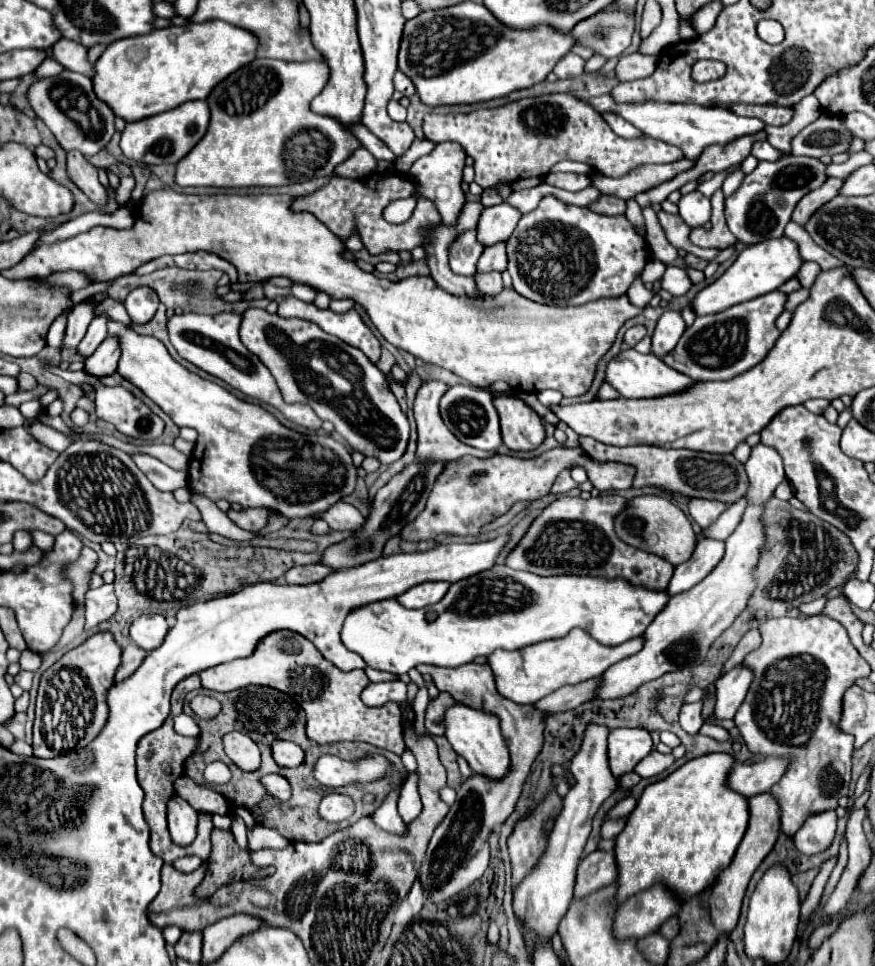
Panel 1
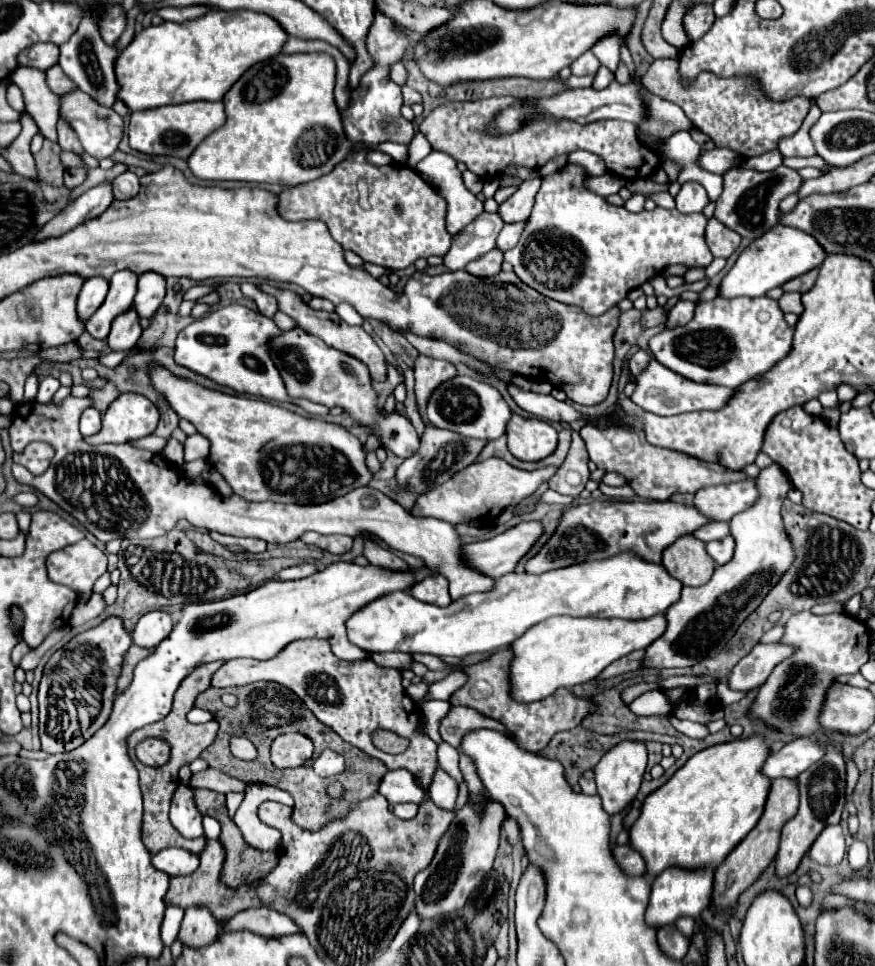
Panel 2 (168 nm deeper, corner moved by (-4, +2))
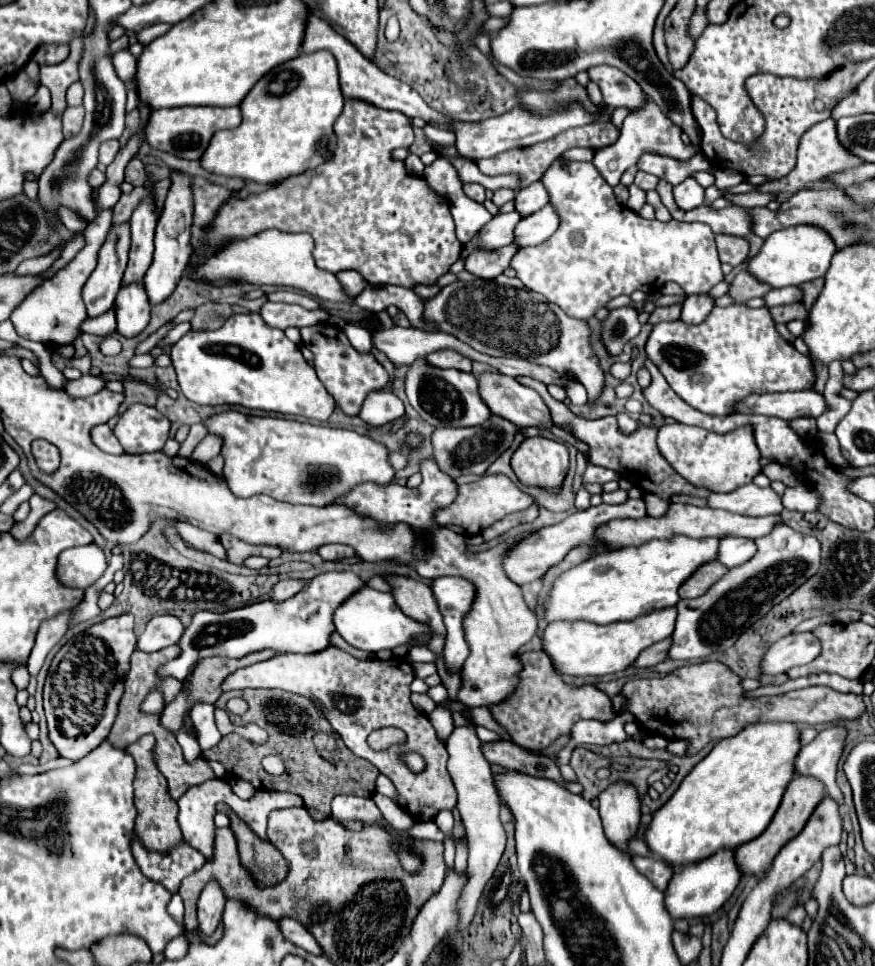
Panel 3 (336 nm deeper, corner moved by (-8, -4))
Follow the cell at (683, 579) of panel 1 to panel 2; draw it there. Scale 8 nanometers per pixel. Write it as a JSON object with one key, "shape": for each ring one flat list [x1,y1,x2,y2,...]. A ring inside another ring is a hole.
{"shape":[[727,536,719,542,709,542,707,544,707,552,709,552,709,556,715,556,717,566,727,564,733,558,733,548,735,548,735,542,733,542,731,536]]}

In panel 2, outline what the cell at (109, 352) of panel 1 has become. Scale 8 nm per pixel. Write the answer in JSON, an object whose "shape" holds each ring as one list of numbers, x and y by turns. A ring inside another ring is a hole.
{"shape":[[131,308,125,314,115,318,115,322,111,326,111,332,107,336,107,342,109,342,111,352,127,352,139,342,139,338,141,338,139,316]]}

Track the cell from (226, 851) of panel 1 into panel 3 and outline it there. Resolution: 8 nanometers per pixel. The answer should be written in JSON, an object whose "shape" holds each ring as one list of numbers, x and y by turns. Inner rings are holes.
{"shape":[[217,804,217,810,225,812,231,818,231,828,239,844,241,864,253,872,255,880,261,886,273,886,281,882,289,872,289,864,283,854,271,842,261,840,249,828,249,824,243,822,227,804]]}

